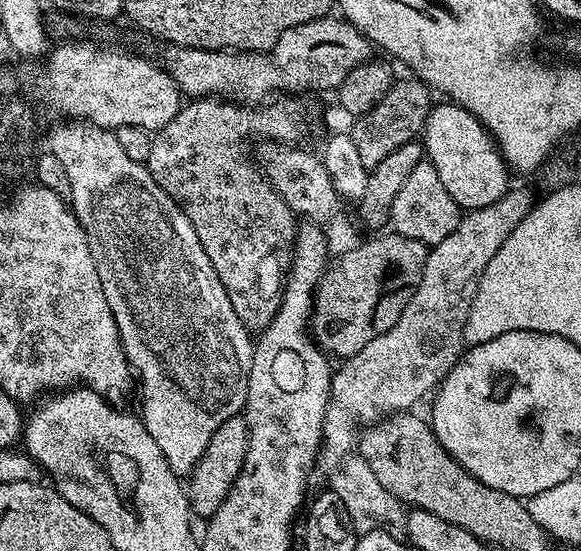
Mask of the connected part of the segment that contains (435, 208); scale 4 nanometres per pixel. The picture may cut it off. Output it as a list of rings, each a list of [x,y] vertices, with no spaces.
[[[423,160],[411,168],[411,176],[403,180],[403,188],[395,195],[395,204],[391,204],[389,222],[392,229],[403,236],[411,236],[411,240],[419,240],[425,246],[432,247],[446,239],[455,231],[463,211],[455,200],[451,200],[451,192],[439,180],[439,172],[428,160]]]

